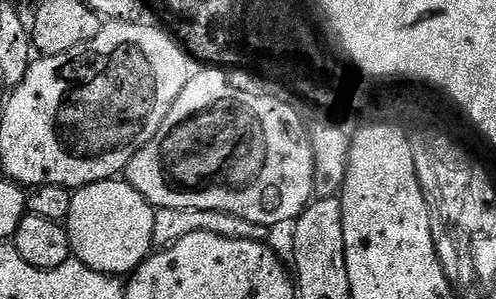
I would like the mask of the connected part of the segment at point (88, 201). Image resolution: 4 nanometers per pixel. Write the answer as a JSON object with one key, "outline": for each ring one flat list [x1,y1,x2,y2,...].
{"outline":[[125,179,86,185,73,194,72,207,64,222,66,234,70,237,70,252,77,260,92,267,92,271,129,275,152,252,155,212,154,206]]}

